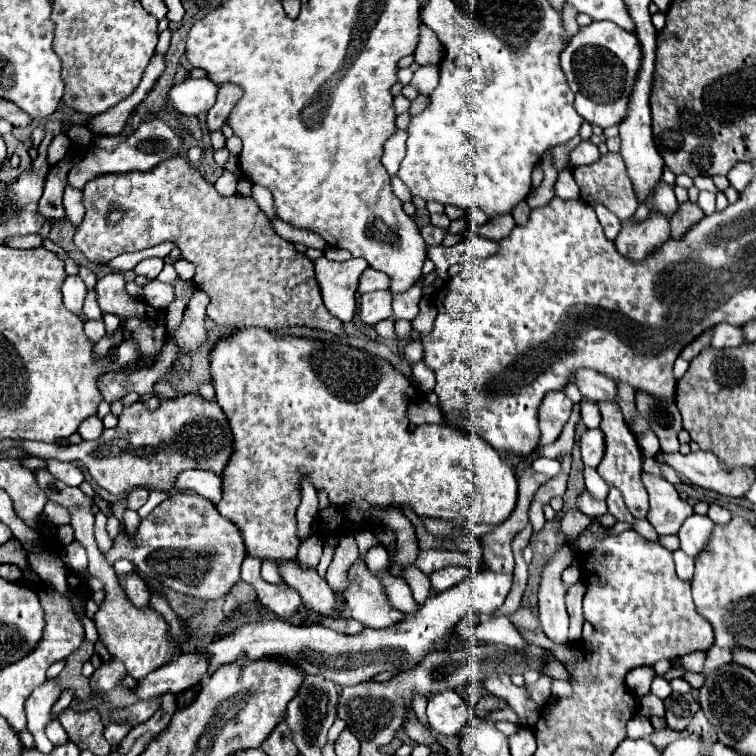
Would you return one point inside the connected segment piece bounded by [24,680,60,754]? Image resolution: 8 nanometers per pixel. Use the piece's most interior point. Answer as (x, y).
(38, 706)

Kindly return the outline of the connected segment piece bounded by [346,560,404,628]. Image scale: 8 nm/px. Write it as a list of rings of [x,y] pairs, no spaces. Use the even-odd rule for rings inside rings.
[[[362,560],[350,568],[346,608],[354,620],[370,628],[390,628],[390,624],[398,624],[398,620],[404,616],[390,604],[382,582],[368,572]]]

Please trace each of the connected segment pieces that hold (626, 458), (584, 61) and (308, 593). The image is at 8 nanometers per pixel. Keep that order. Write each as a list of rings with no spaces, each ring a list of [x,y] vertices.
[[[598,402],[598,408],[600,408],[600,414],[602,414],[600,428],[602,428],[604,436],[606,436],[606,454],[604,454],[604,460],[598,466],[598,472],[610,486],[620,488],[620,492],[624,496],[624,502],[626,502],[626,506],[628,506],[628,510],[630,510],[630,514],[634,518],[646,518],[648,492],[646,492],[646,488],[644,488],[644,484],[640,480],[640,474],[642,474],[642,452],[638,448],[638,442],[636,442],[634,434],[628,430],[618,404]]]
[[[592,22],[580,28],[562,52],[562,70],[576,96],[576,110],[586,122],[600,128],[620,124],[626,118],[630,92],[640,66],[642,48],[638,48],[638,38],[634,32],[618,28],[614,22]]]
[[[294,560],[280,562],[278,568],[280,568],[284,582],[290,588],[296,588],[296,592],[302,596],[302,602],[310,610],[322,616],[334,616],[336,596],[330,590],[328,582],[316,574],[316,570],[304,570]]]

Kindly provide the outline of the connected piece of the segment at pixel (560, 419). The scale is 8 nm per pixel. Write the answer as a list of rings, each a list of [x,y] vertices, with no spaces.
[[[550,392],[542,398],[538,408],[538,428],[540,428],[540,444],[552,444],[562,434],[564,424],[570,418],[572,402],[566,398],[564,392]]]

